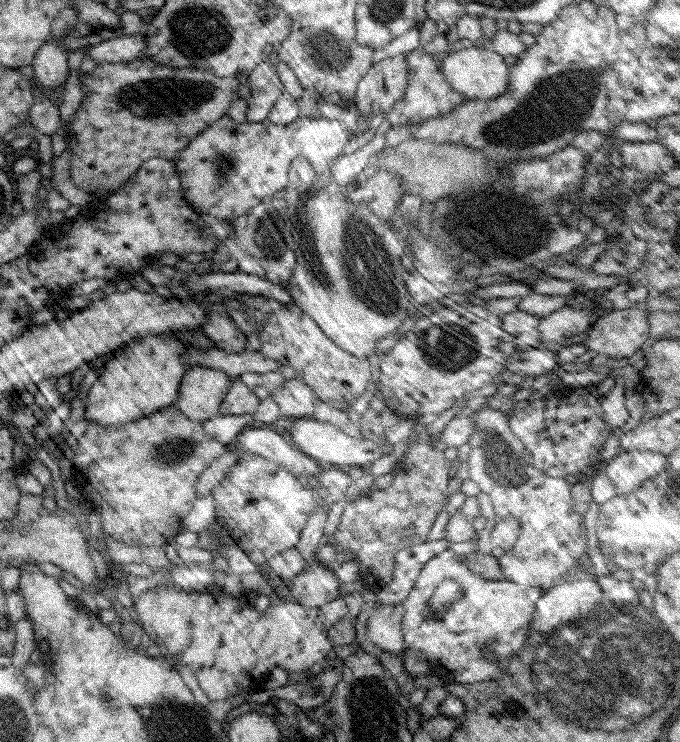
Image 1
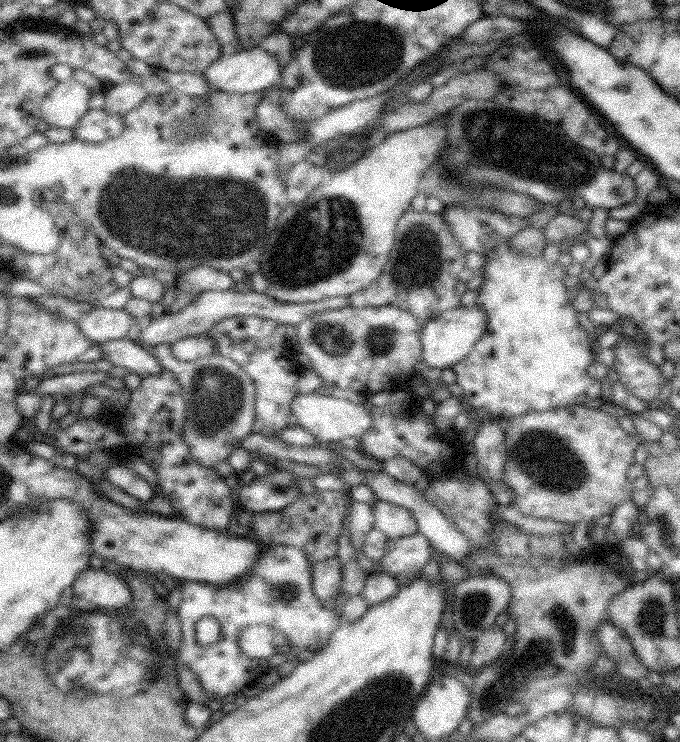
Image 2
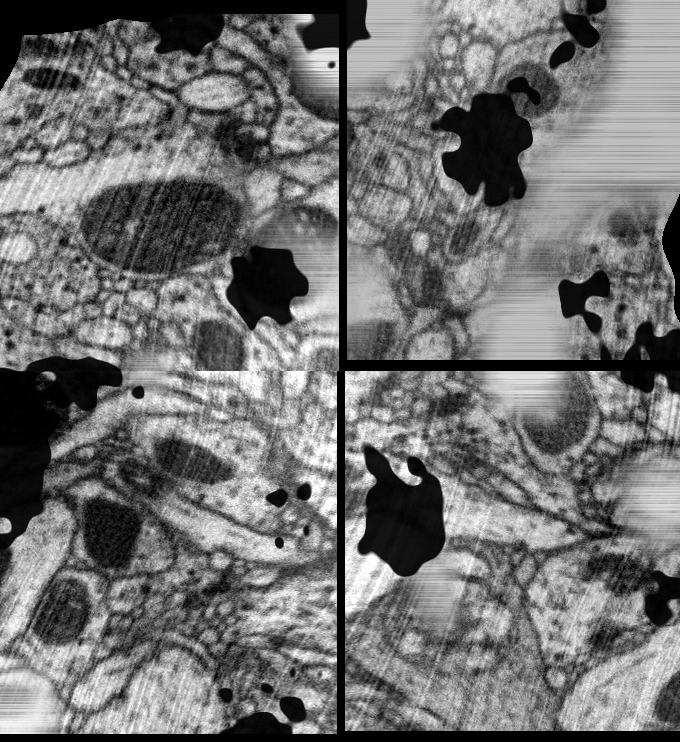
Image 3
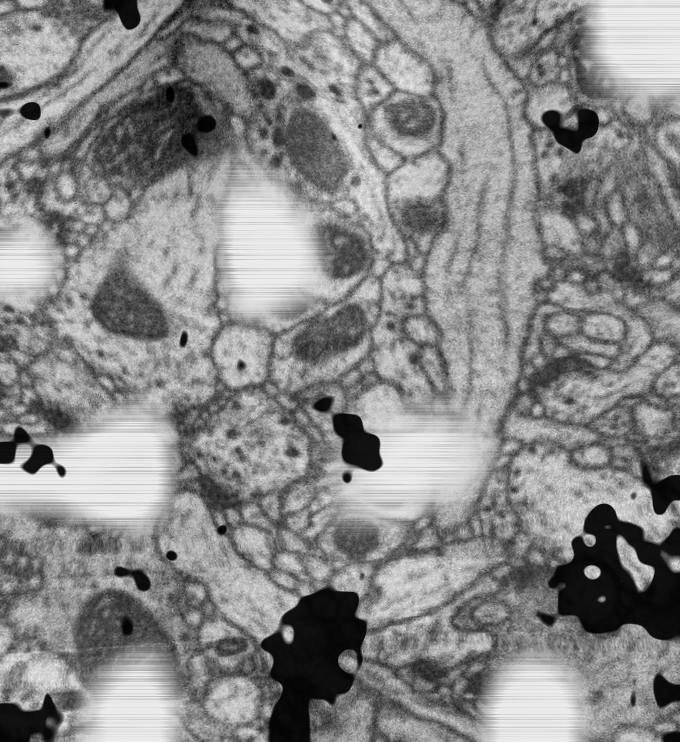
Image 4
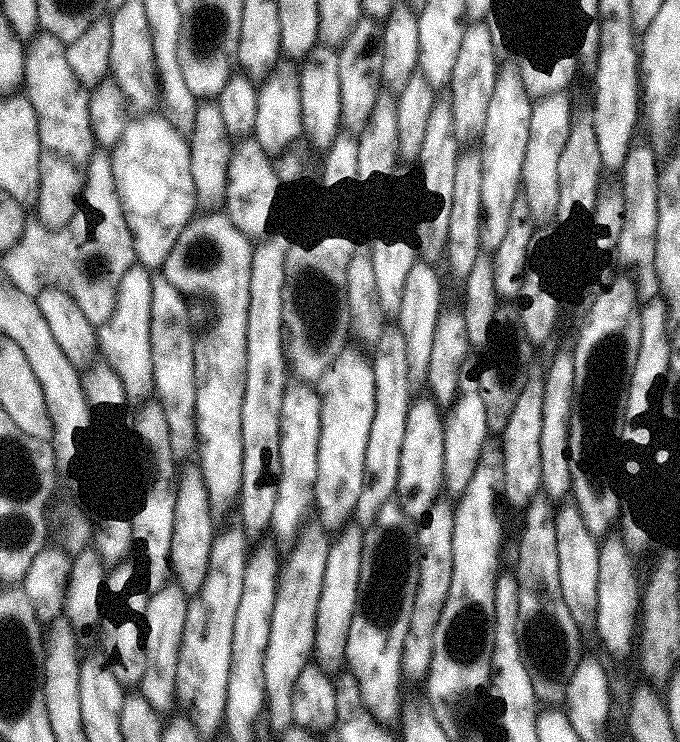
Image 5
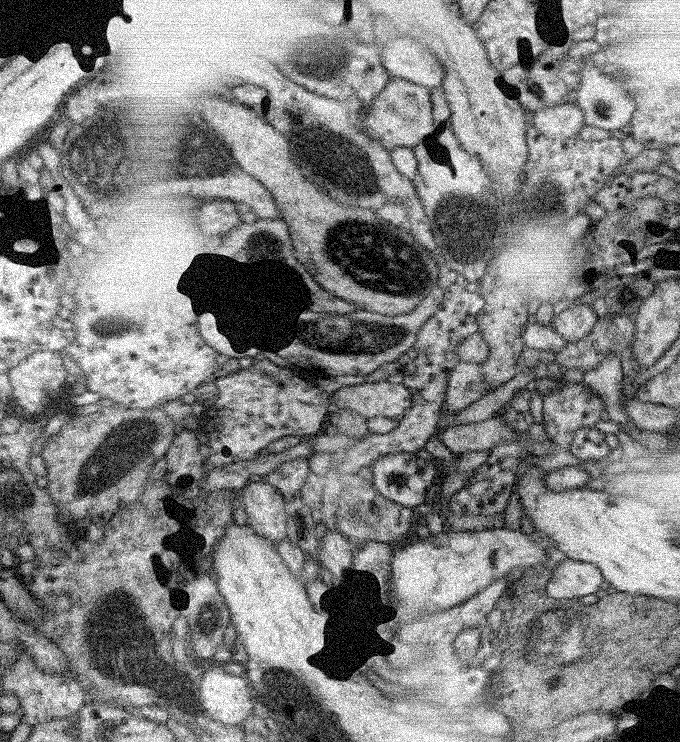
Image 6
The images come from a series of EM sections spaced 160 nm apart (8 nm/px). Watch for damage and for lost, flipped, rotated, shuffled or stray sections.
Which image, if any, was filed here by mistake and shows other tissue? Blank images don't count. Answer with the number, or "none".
5

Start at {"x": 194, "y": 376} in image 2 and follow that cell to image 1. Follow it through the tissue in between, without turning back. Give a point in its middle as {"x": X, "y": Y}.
{"x": 550, "y": 539}

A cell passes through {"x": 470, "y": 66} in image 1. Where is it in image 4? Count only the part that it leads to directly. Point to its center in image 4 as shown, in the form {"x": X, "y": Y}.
{"x": 408, "y": 73}

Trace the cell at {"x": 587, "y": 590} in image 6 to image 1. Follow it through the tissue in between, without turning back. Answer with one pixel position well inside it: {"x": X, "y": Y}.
{"x": 559, "y": 605}

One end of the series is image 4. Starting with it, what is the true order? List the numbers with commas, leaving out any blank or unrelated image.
4, 6, 2, 3, 1

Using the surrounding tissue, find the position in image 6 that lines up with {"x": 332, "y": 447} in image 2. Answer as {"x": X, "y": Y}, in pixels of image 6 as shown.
{"x": 357, "y": 430}

